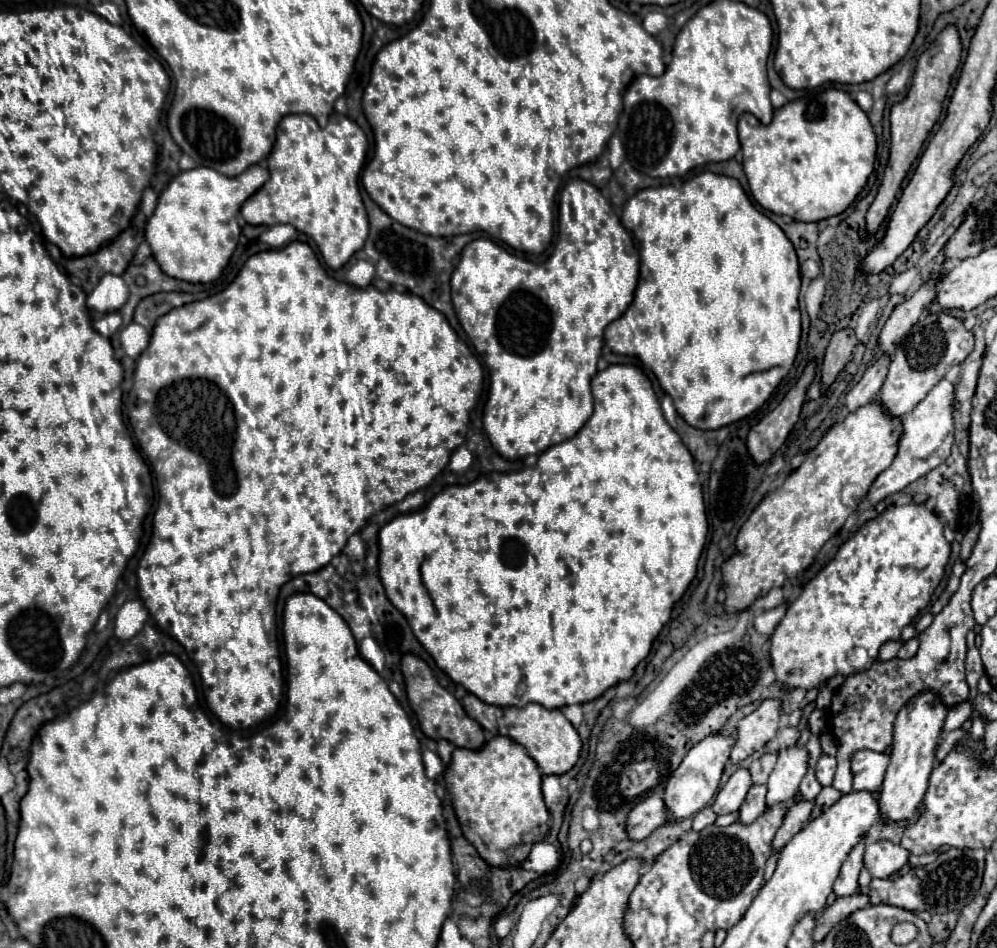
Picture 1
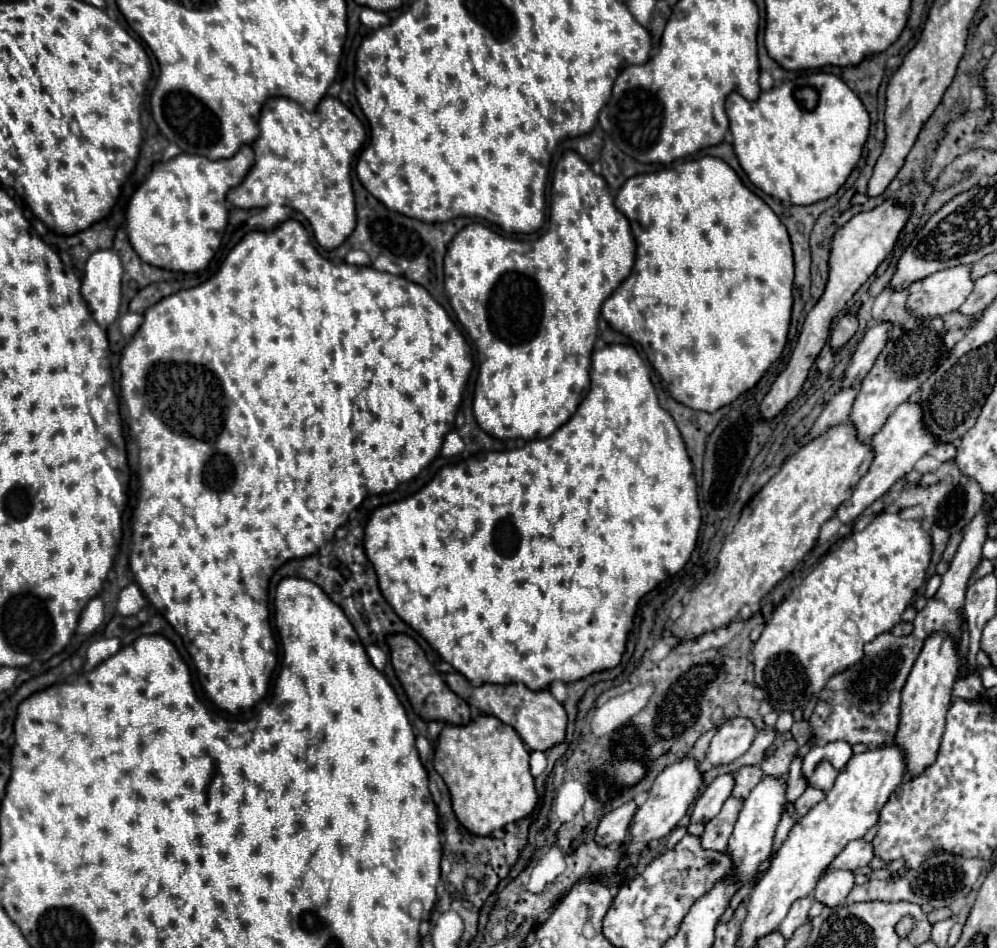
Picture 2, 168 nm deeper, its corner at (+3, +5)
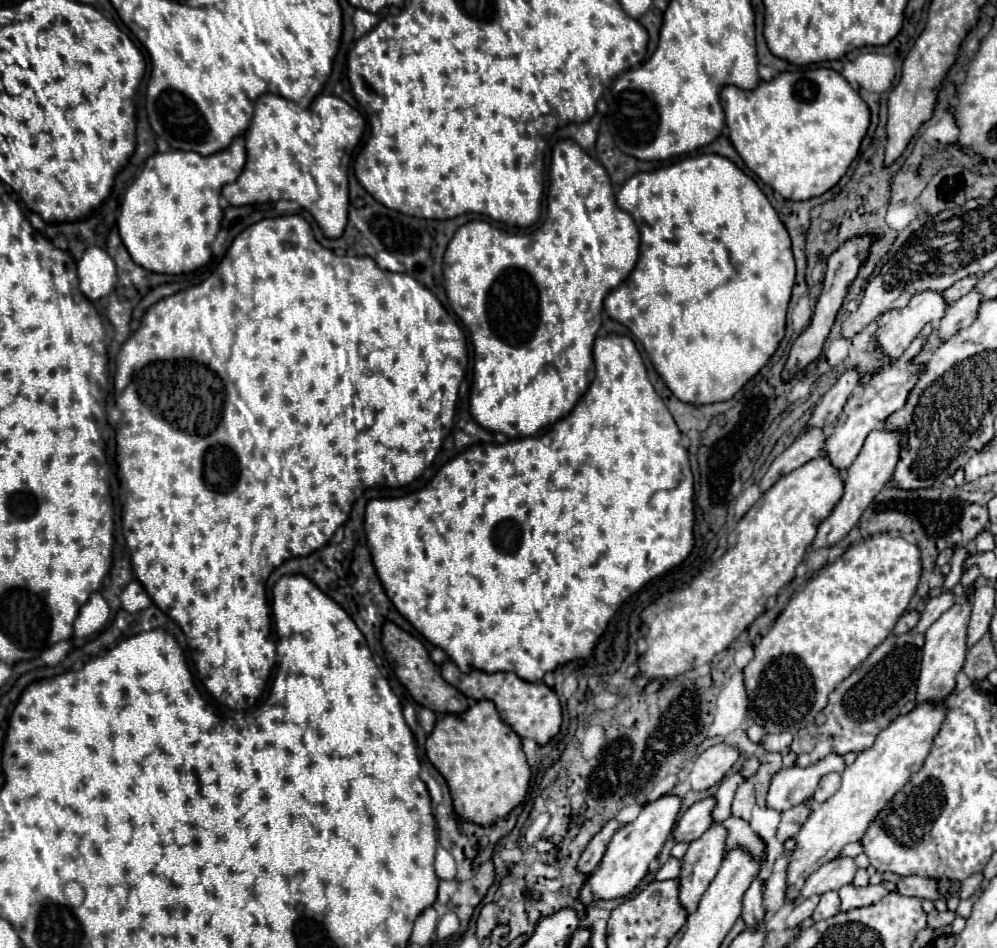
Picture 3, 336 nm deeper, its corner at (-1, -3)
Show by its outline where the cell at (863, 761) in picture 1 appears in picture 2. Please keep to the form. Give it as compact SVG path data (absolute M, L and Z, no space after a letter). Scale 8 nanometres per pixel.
M828 742L826 746L816 746L812 748L806 756L804 756L804 766L802 766L802 774L808 778L816 764L822 760L828 760L838 772L842 772L846 768L846 762L850 762L850 758L854 756L852 746L848 742Z

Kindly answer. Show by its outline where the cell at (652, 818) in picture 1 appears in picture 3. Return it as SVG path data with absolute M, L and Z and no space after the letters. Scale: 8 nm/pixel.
M610 820L610 822L588 842L588 846L584 848L584 852L582 852L580 860L578 860L578 870L580 870L584 876L588 876L588 874L600 864L600 860L602 860L602 856L604 856L604 850L606 850L606 846L608 846L608 842L610 842L610 838L614 836L614 832L616 832L620 826L622 826L622 824L618 824L616 820Z

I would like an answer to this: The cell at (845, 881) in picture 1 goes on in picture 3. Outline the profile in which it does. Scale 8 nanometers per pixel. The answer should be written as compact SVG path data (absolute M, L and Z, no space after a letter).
M826 892L820 896L820 902L812 914L812 920L814 922L820 922L820 920L828 920L832 918L834 914L840 912L840 898L838 898L838 892Z

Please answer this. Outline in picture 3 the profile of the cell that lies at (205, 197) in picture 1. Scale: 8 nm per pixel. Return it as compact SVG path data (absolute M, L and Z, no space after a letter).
M236 136L226 150L210 156L184 150L152 154L144 162L142 174L126 188L120 206L118 234L130 258L158 274L188 274L204 266L212 256L210 246L220 230L220 190L240 176L244 162L242 136Z

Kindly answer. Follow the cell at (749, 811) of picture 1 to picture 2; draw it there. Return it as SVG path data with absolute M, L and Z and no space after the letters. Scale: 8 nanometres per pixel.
M728 798L722 806L722 812L706 822L706 830L702 834L702 846L712 848L712 850L726 850L726 842L734 830L734 822L738 820L738 814L742 810L740 798Z

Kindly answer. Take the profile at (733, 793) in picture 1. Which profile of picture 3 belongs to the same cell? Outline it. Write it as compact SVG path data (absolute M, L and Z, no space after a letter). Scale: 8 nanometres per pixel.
M704 798L700 802L696 802L694 806L690 806L676 822L674 826L674 842L694 842L698 840L712 824L710 812L714 808L714 798Z

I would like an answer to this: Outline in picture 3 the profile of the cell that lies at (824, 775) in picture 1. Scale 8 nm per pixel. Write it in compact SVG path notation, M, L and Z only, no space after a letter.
M830 772L830 774L822 776L818 782L818 790L814 792L814 800L824 802L826 798L830 798L838 790L838 786L840 786L840 774L838 772Z

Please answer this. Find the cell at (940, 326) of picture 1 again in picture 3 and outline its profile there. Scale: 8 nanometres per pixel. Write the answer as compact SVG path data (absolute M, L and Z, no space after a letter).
M922 330L922 334L914 340L914 344L904 352L902 358L892 362L892 366L884 368L882 372L864 378L868 384L858 384L854 388L854 394L850 394L842 414L838 416L838 422L834 422L834 426L830 426L830 434L826 436L826 442L824 442L824 448L822 448L822 454L828 456L830 464L836 470L842 470L842 472L848 470L850 464L854 462L854 458L858 456L858 452L860 452L866 436L870 434L870 430L882 428L884 420L892 412L900 410L906 404L908 392L914 388L914 384L916 384L916 380L922 372L922 366L912 364L912 358L920 352L924 340L926 340L926 330Z

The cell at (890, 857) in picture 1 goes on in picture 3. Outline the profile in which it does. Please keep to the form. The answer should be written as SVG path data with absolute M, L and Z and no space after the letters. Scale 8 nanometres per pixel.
M836 858L832 862L822 864L814 874L806 878L804 888L800 890L794 906L812 894L824 894L828 890L840 890L844 884L850 884L856 874L856 864L852 858Z

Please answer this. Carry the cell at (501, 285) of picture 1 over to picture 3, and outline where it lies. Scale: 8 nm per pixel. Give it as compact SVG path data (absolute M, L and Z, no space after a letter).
M558 140L552 148L552 162L550 162L550 188L548 188L548 214L554 214L554 218L546 218L540 228L536 228L530 234L518 234L510 232L506 234L504 228L496 228L486 220L472 220L460 226L450 240L446 254L444 254L444 286L448 294L448 302L456 316L462 320L462 324L470 330L470 338L474 344L474 380L470 388L470 414L478 420L480 426L502 432L510 438L526 438L526 436L538 436L542 430L550 428L554 422L570 414L578 398L586 392L590 382L594 380L594 360L592 360L592 342L596 338L596 332L600 328L600 312L602 302L610 290L620 286L628 274L632 272L636 260L639 258L640 232L630 214L626 214L622 208L618 208L614 190L610 184L610 178L604 170L604 166L594 160L588 152L584 152L574 140Z

